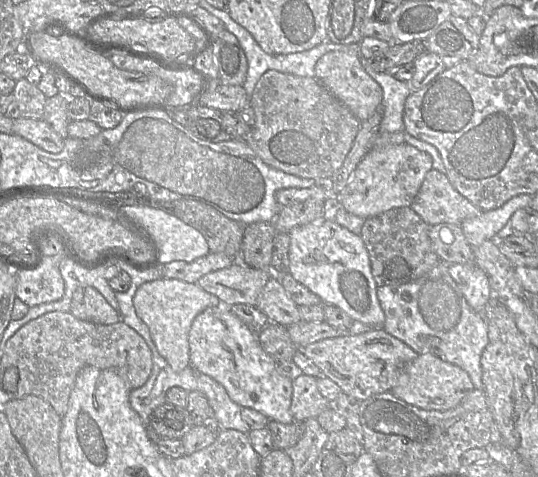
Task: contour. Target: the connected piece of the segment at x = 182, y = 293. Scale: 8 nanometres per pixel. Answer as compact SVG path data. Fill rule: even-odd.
M170 278L145 282L133 297L136 314L149 327L158 352L175 372L181 372L190 365L188 334L194 319L205 309L220 303L217 296L206 292L197 283Z

